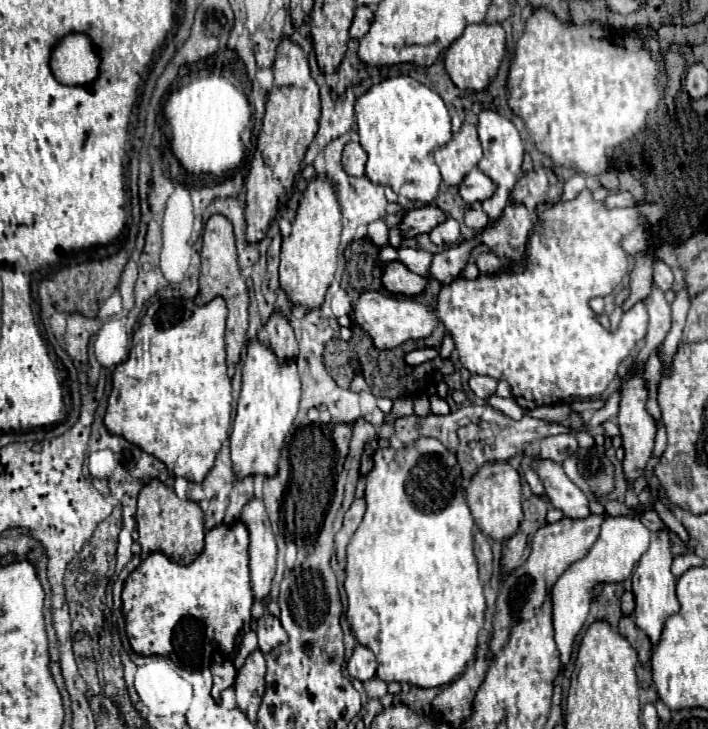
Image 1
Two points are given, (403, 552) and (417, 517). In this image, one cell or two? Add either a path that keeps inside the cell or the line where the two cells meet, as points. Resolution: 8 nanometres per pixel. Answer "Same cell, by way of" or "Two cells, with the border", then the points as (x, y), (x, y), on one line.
Same cell, by way of (406, 535)

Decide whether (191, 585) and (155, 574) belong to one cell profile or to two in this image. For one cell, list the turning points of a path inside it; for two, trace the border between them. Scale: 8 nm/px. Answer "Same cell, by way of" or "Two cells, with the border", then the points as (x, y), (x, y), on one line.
Same cell, by way of (151, 578)

